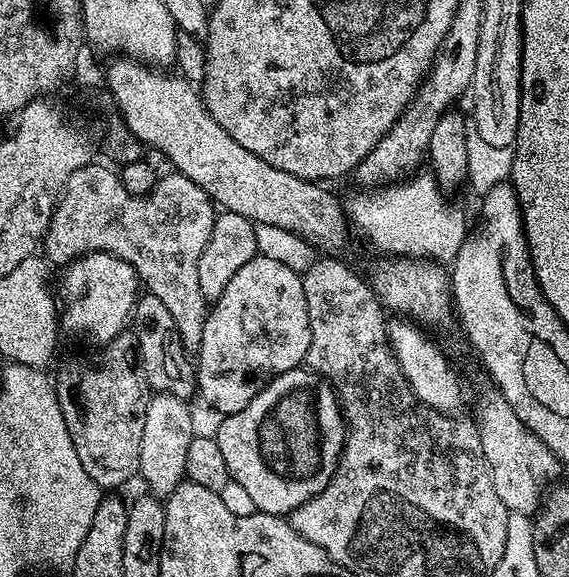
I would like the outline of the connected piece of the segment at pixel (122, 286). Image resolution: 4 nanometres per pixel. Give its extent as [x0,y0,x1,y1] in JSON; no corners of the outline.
[59,252,139,344]

